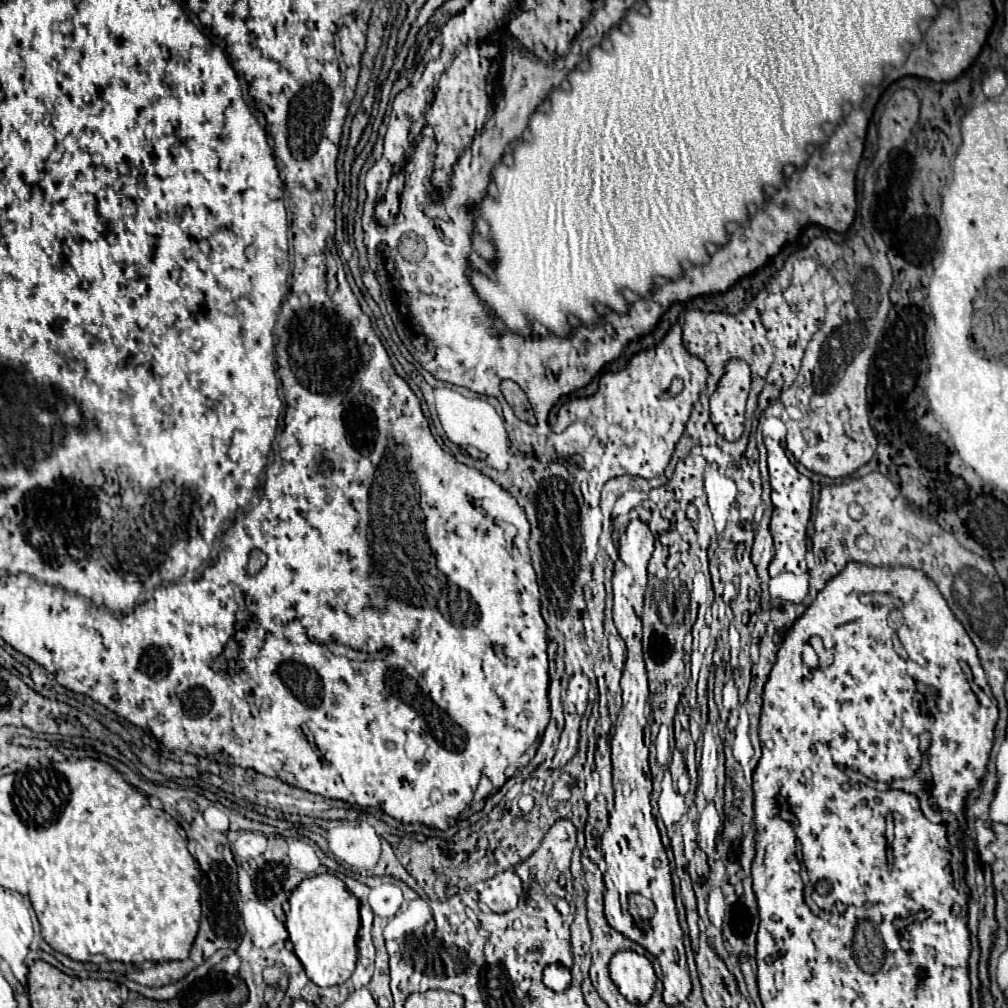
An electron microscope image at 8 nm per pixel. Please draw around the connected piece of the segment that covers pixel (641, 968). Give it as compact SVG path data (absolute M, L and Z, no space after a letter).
M619 951L609 961L609 973L611 981L627 1001L649 1001L657 977L651 961L645 955L639 955L635 951Z

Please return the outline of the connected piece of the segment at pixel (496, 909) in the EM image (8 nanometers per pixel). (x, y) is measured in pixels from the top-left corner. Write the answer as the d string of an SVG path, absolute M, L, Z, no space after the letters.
M509 869L497 873L495 877L483 883L483 889L479 893L479 903L485 903L493 913L505 913L517 907L521 893L523 893L521 879Z

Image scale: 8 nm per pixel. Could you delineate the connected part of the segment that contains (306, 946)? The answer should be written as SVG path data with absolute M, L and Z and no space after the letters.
M329 873L315 875L309 879L303 879L291 893L289 897L289 909L287 909L287 919L285 927L289 931L289 939L293 943L293 951L303 963L303 969L307 977L319 985L319 987L331 987L331 985L341 985L345 983L351 973L355 971L355 961L357 961L357 931L359 931L359 901L353 897L347 889L345 883Z

